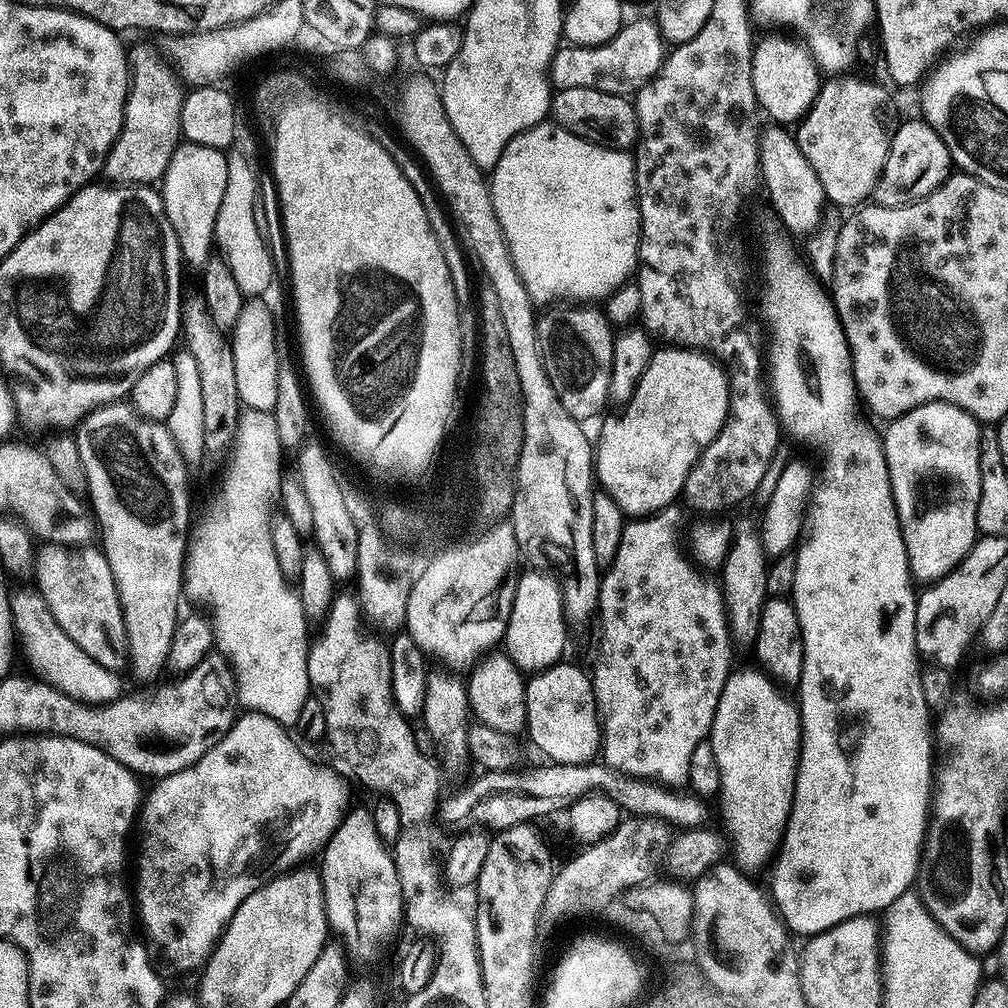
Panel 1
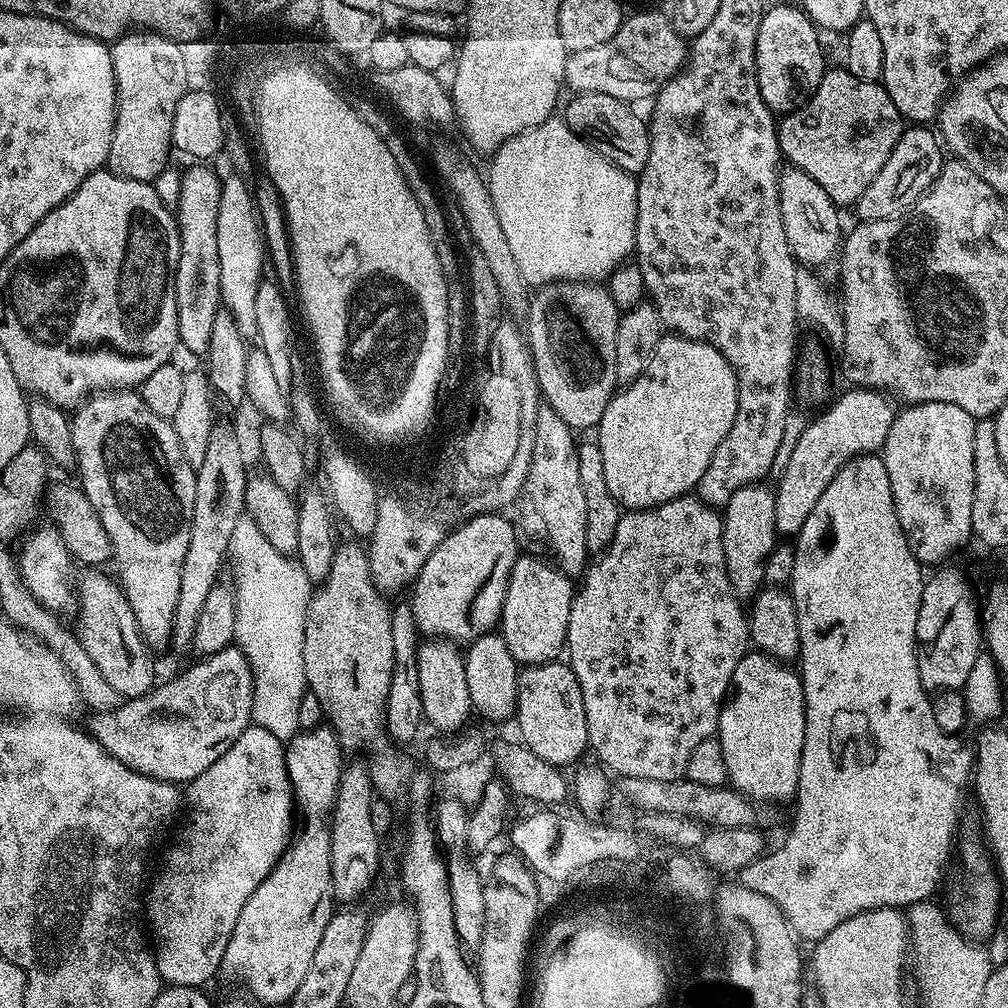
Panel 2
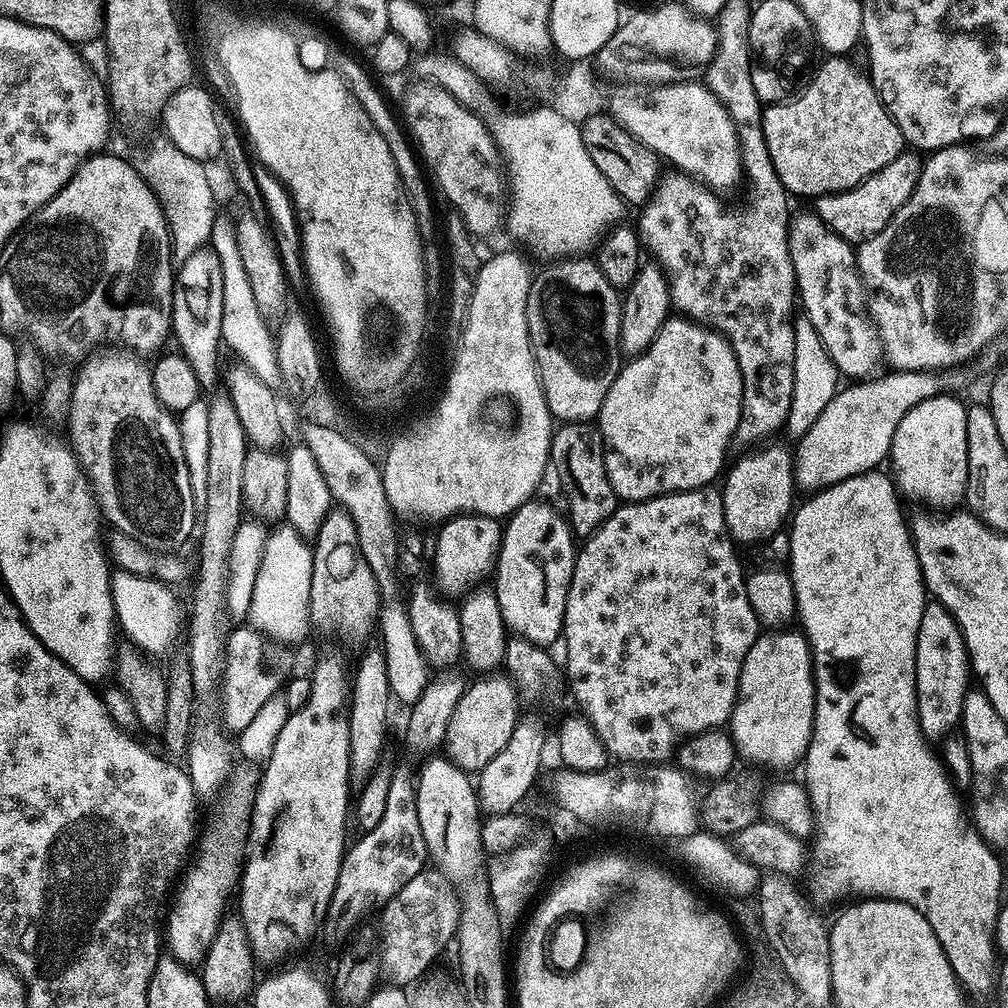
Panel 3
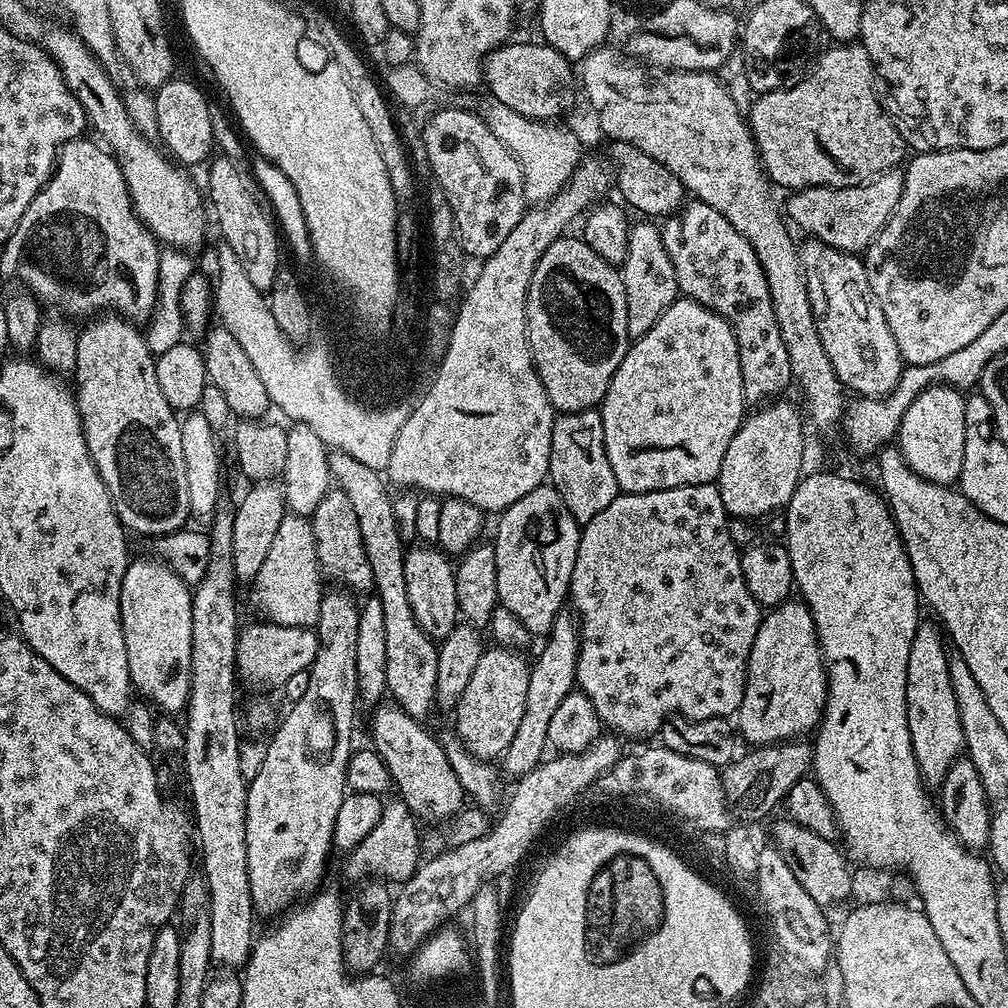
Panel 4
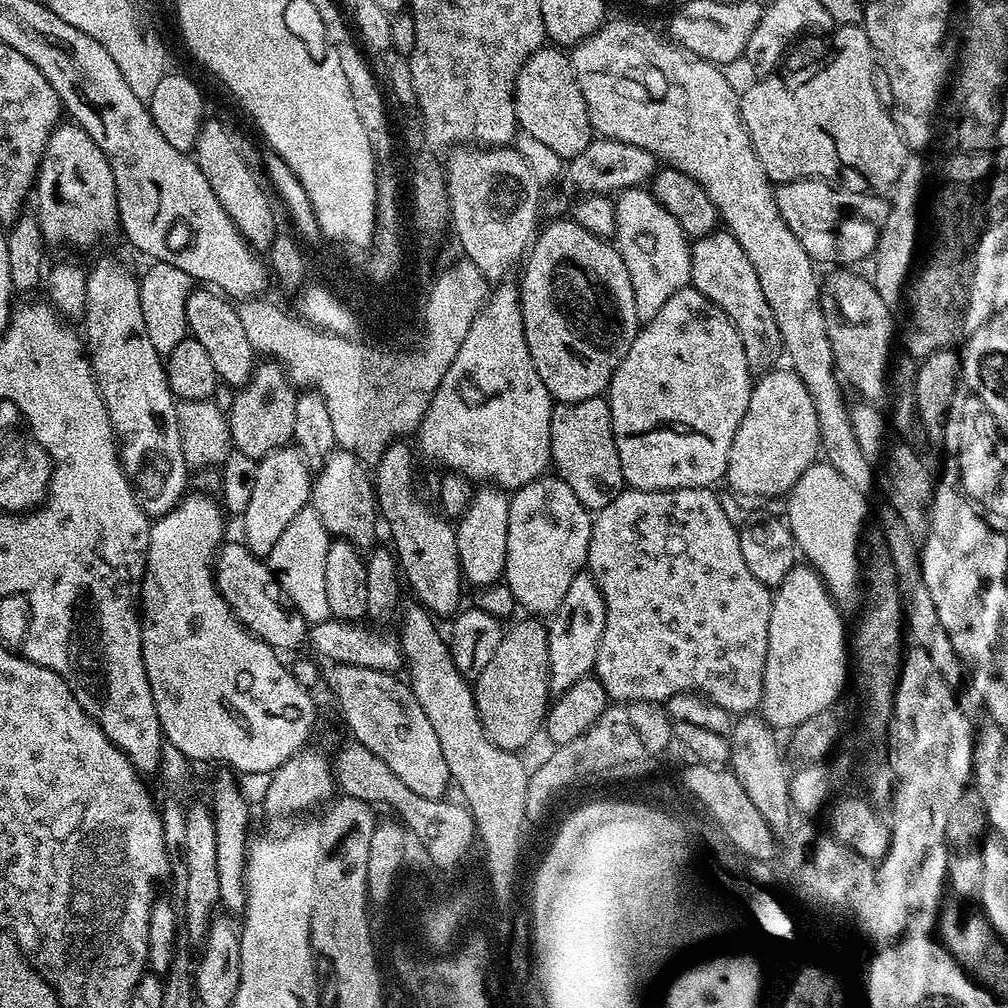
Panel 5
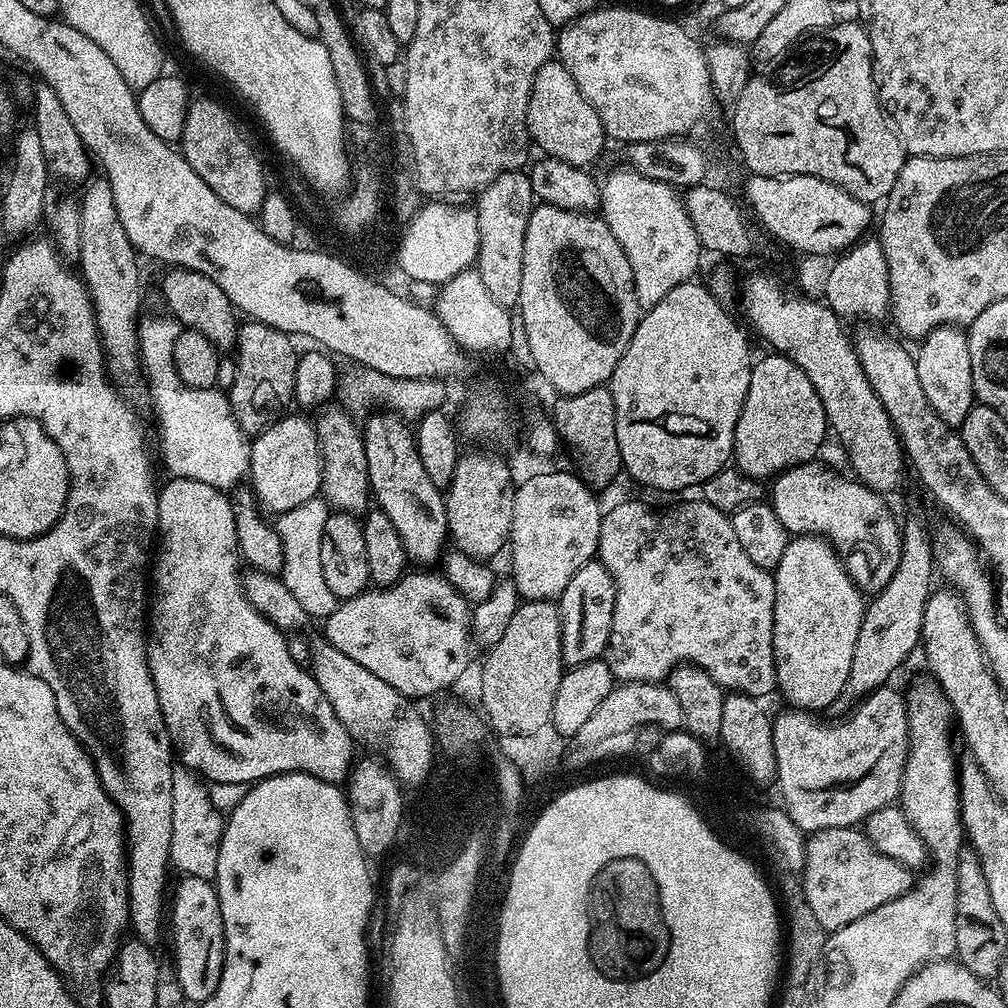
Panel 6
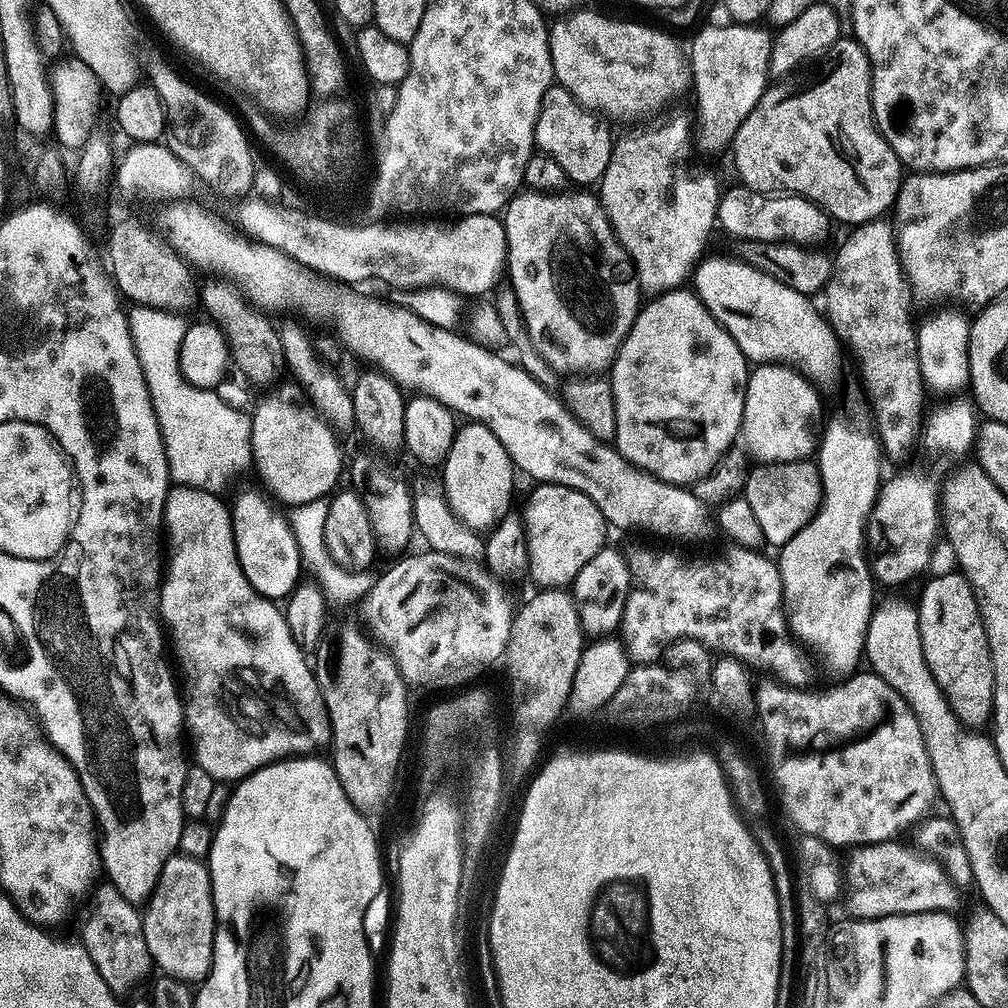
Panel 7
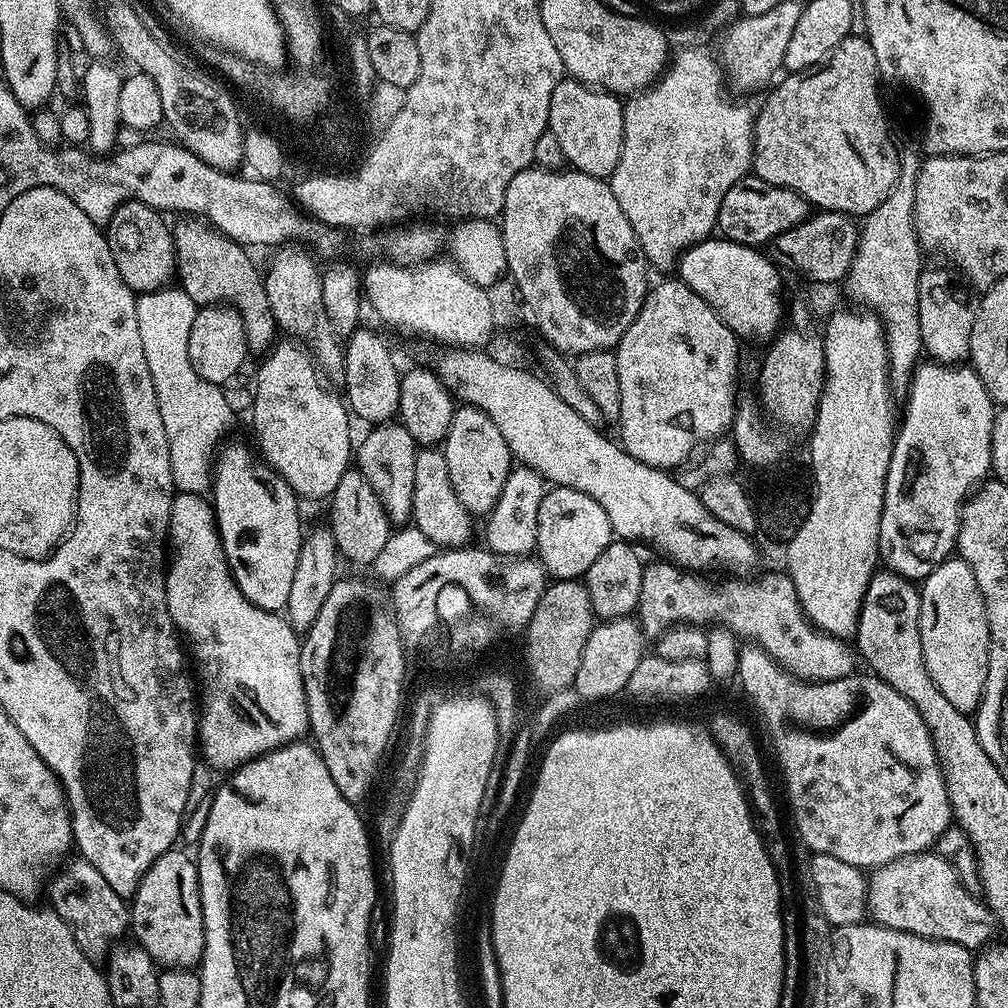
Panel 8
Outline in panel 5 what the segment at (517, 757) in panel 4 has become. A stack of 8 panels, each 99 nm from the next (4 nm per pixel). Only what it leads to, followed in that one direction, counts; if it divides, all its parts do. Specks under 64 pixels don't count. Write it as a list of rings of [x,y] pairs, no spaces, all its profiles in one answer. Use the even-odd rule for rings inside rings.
[[[581,570],[566,589],[566,598],[551,613],[548,629],[548,691],[561,696],[570,686],[595,669],[598,642],[606,626],[606,608],[602,594],[587,571]]]

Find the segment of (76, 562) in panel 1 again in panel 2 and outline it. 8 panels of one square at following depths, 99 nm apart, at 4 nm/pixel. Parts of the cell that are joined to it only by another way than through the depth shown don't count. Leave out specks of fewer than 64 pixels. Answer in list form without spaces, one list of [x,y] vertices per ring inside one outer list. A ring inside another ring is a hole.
[[[88,570],[88,573],[81,575],[78,580],[78,613],[80,612],[80,632],[78,639],[80,645],[94,658],[94,666],[102,670],[102,676],[121,698],[131,698],[134,696],[144,696],[157,683],[158,677],[152,669],[150,649],[140,637],[140,631],[136,625],[134,614],[128,606],[128,601],[124,599],[124,593],[115,579],[103,576],[100,570]]]

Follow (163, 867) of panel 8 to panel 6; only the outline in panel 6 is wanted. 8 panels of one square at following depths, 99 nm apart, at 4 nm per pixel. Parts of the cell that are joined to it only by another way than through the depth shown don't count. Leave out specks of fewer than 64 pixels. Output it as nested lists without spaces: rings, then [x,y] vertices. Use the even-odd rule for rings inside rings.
[[[181,875],[170,892],[172,956],[184,997],[189,1002],[210,998],[218,990],[224,965],[224,927],[215,883],[200,877]]]

